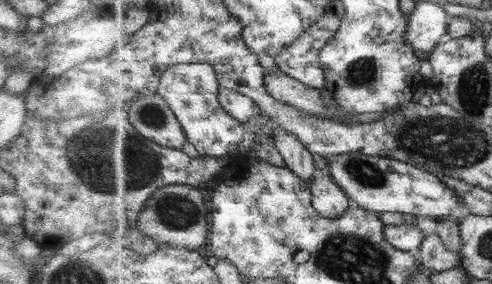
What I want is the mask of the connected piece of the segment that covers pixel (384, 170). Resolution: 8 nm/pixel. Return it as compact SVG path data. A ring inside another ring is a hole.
M356 151L329 157L328 172L353 203L362 209L380 213L405 213L411 216L431 217L434 220L451 216L463 205L460 195L446 185L436 174L414 164L388 157L374 157Z

